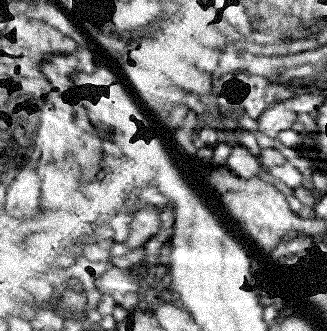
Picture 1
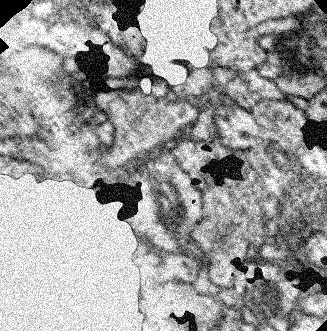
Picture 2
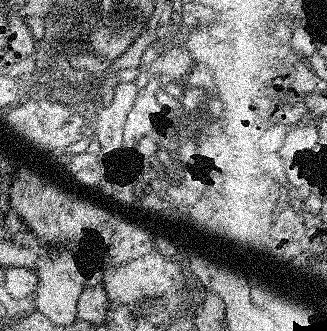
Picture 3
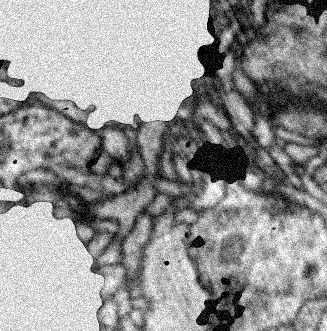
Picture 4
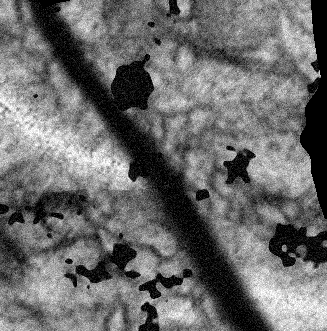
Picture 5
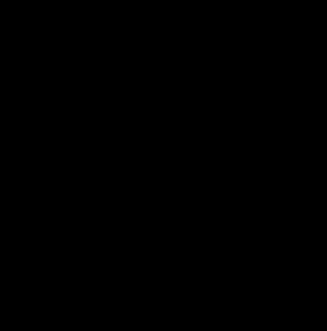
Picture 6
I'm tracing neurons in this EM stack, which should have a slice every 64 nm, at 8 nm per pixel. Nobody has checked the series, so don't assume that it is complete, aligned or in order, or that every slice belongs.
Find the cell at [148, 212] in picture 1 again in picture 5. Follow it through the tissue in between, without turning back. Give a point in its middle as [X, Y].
[141, 264]

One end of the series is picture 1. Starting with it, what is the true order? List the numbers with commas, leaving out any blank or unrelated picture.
1, 4, 3, 5, 2

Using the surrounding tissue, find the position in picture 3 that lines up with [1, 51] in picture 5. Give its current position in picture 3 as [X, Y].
[78, 41]

